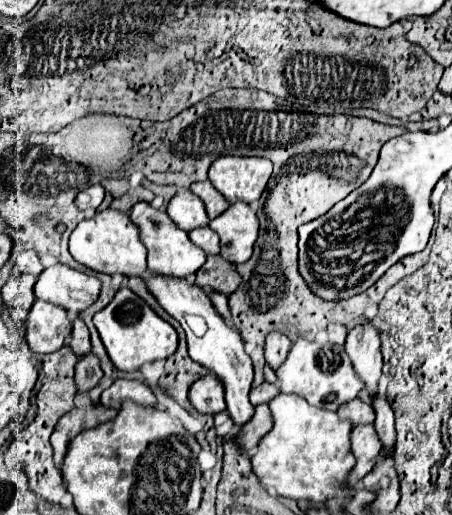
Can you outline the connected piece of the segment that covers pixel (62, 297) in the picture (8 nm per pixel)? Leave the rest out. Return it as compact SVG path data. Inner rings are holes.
M55 264L41 272L33 292L37 298L59 304L65 310L83 312L97 300L101 282L95 276L87 276L65 264Z

